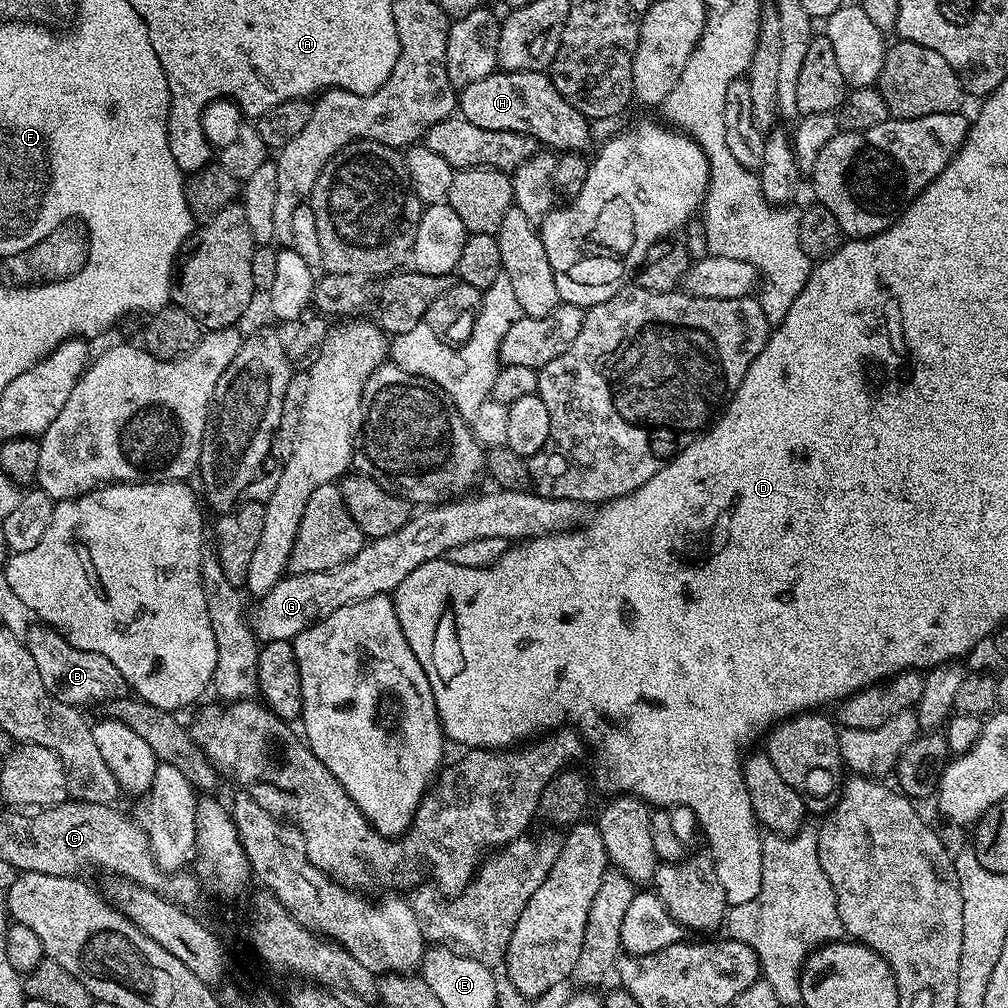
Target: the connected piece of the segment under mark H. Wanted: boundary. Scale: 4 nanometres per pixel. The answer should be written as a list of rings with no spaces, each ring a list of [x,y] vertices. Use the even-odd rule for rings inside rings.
[[[497,70],[491,76],[482,78],[482,82],[470,82],[470,86],[459,89],[458,112],[465,116],[474,126],[482,126],[482,130],[510,130],[525,132],[549,149],[564,152],[580,152],[592,140],[592,132],[588,117],[583,116],[577,108],[552,85],[551,79],[544,72],[506,72]]]

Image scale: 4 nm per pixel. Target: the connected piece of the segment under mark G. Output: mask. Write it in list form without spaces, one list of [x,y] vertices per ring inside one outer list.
[[[535,490],[491,491],[473,500],[452,498],[417,511],[420,513],[417,516],[415,513],[394,534],[386,534],[377,540],[369,539],[364,548],[350,558],[350,562],[342,562],[342,566],[334,566],[334,570],[285,575],[265,596],[255,601],[256,609],[252,616],[250,612],[252,635],[260,642],[295,641],[299,632],[325,620],[342,606],[395,593],[406,574],[416,570],[422,562],[447,557],[450,550],[464,543],[488,538],[518,542],[533,536],[551,536],[554,532],[575,529],[585,519],[586,508],[579,500],[546,498]]]

